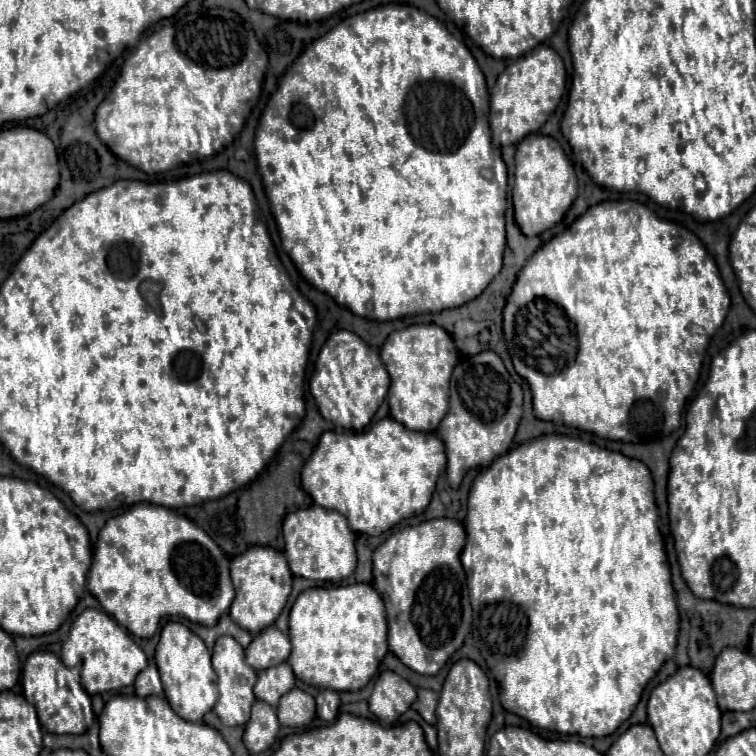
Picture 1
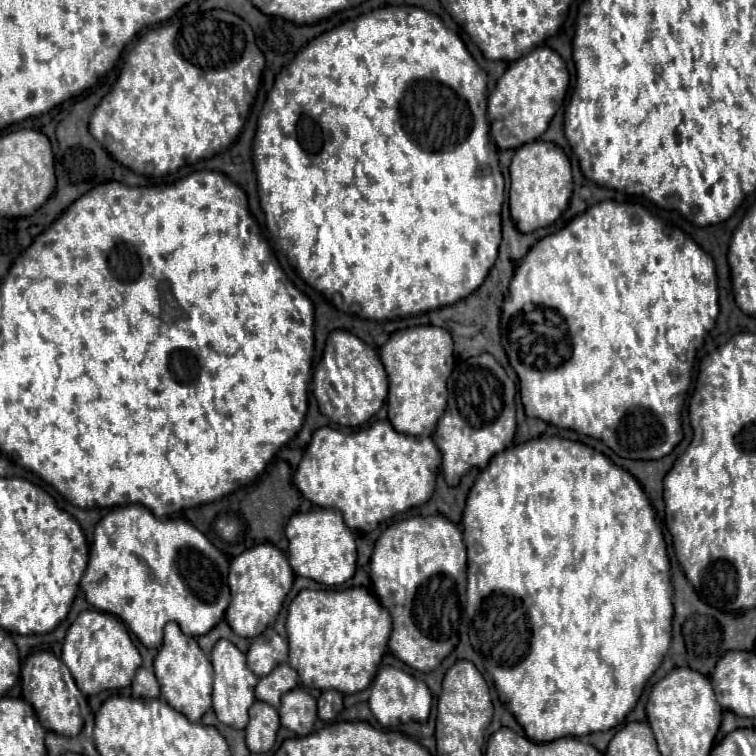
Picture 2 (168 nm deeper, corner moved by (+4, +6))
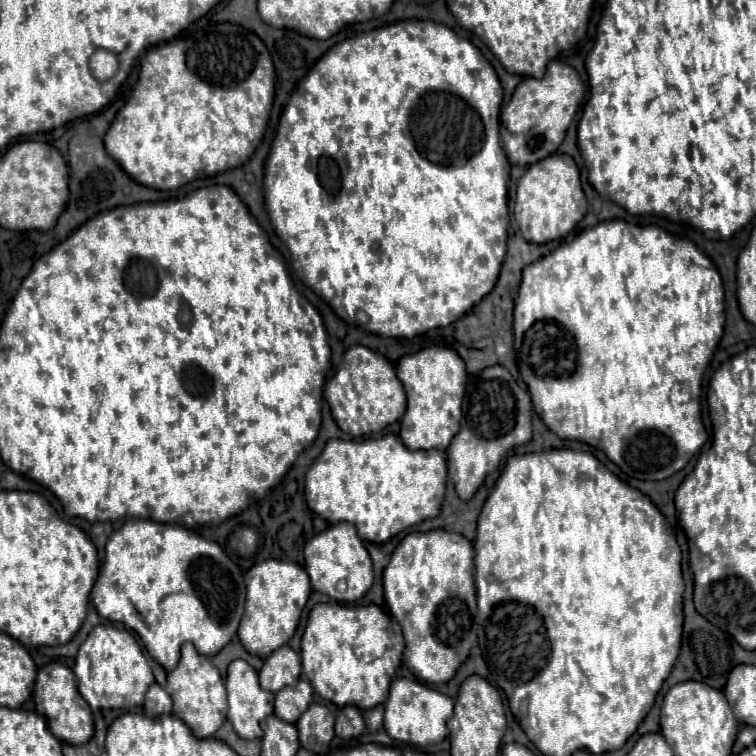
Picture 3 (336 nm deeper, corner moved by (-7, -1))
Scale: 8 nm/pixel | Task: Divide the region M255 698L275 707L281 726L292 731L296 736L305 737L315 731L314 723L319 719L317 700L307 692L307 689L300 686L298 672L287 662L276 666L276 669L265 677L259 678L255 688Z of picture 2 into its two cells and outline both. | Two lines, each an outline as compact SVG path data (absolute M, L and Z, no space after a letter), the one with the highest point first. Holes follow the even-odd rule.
M287 662L276 666L272 672L260 677L255 688L255 698L279 709L282 697L300 687L298 672Z
M300 686L285 693L277 711L281 726L296 736L305 737L315 731L314 723L319 719L317 700L304 687Z

